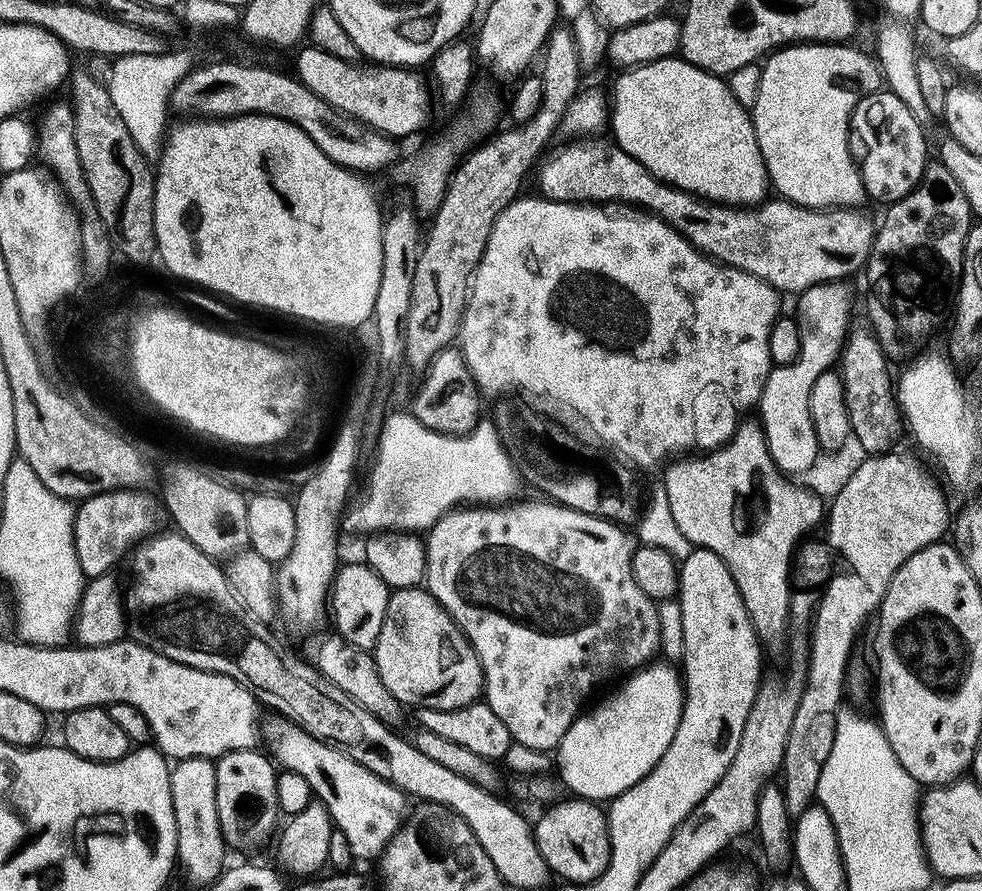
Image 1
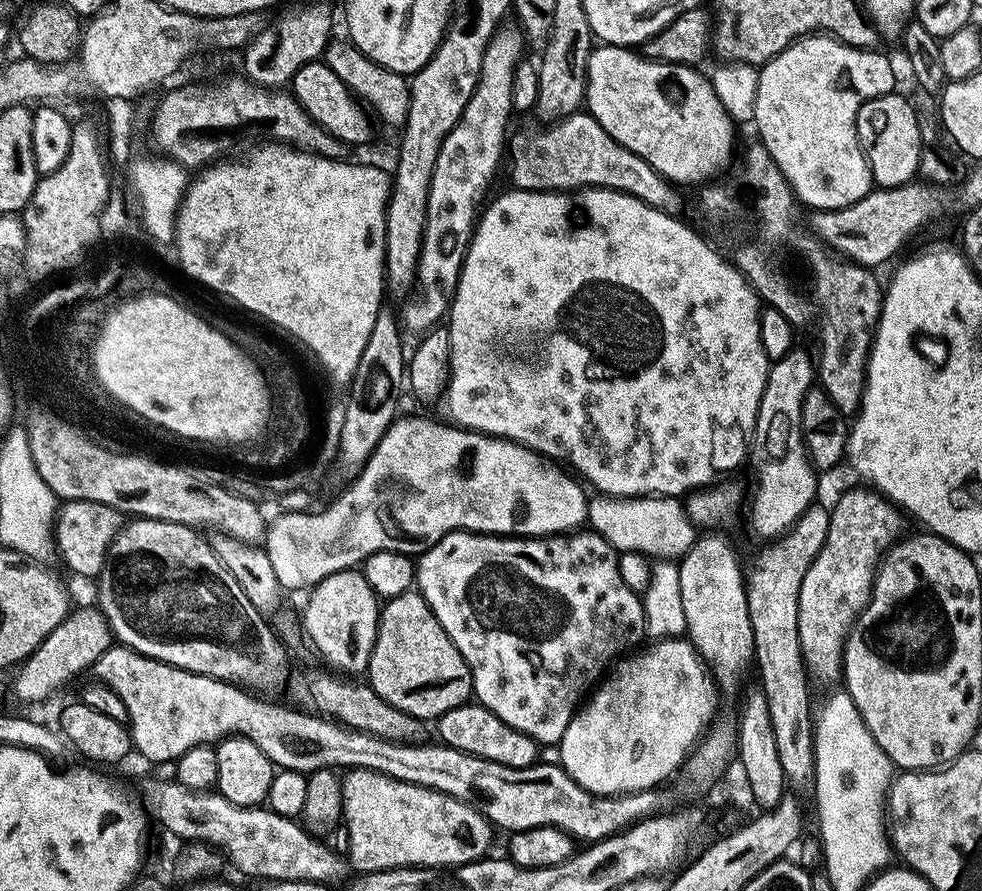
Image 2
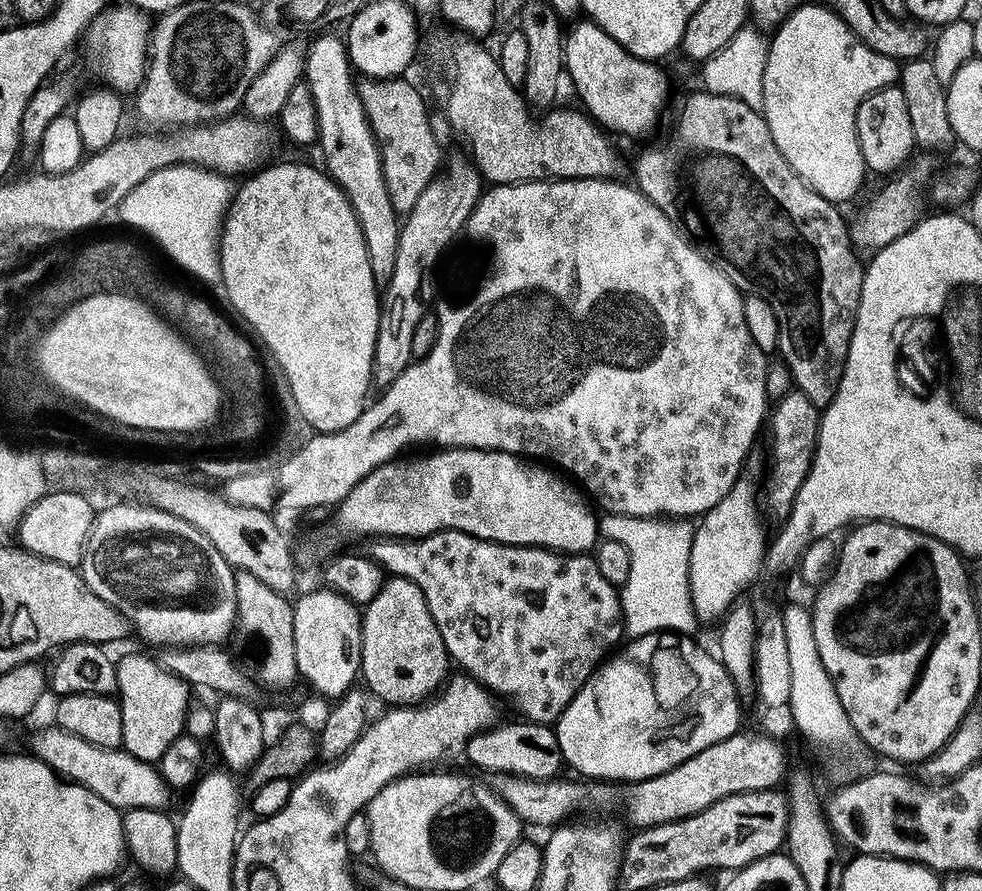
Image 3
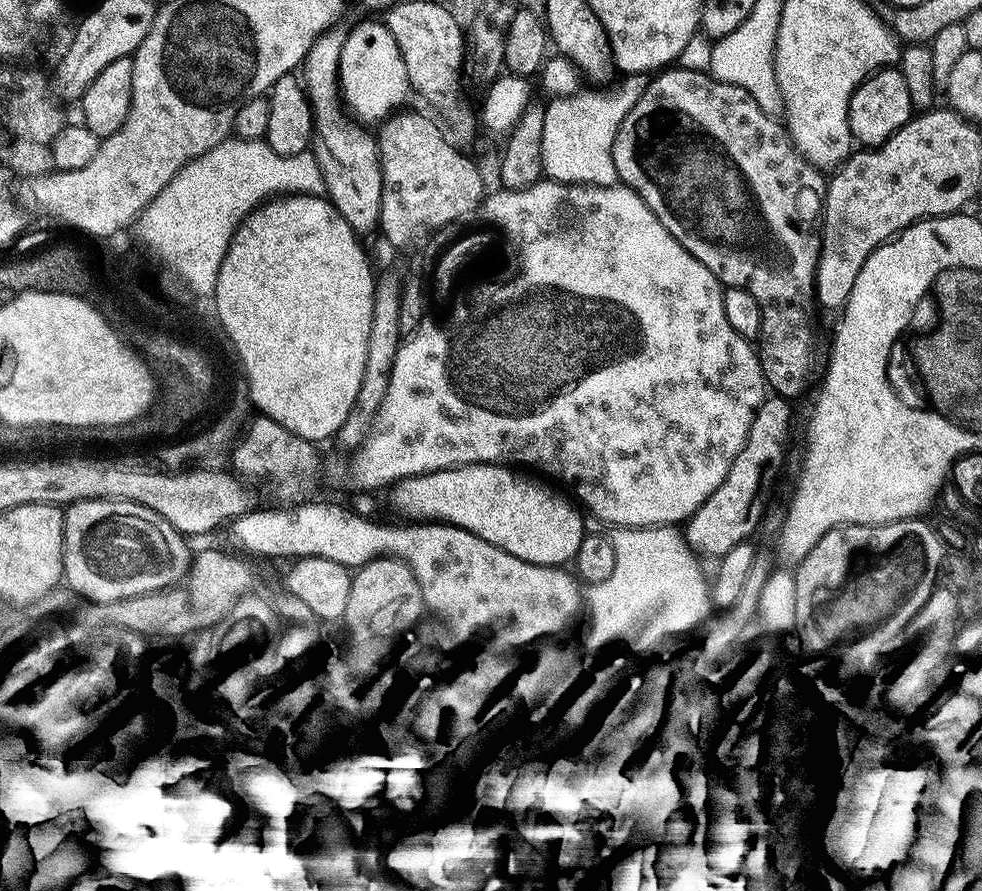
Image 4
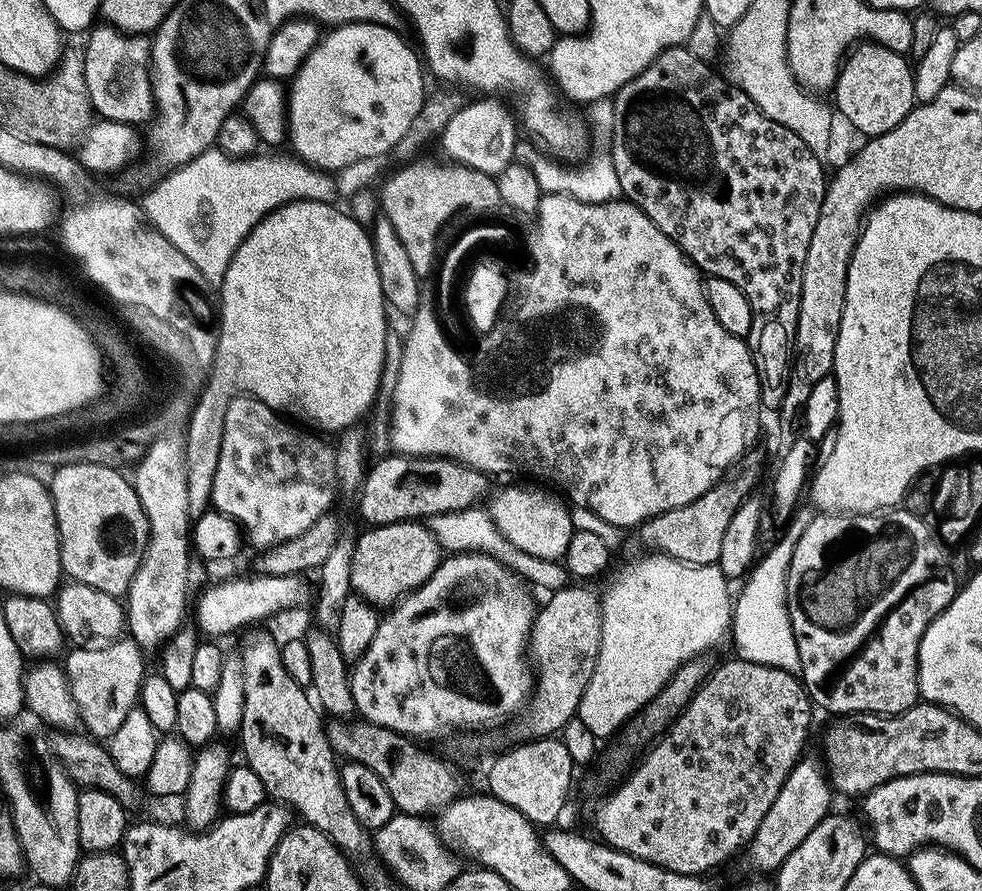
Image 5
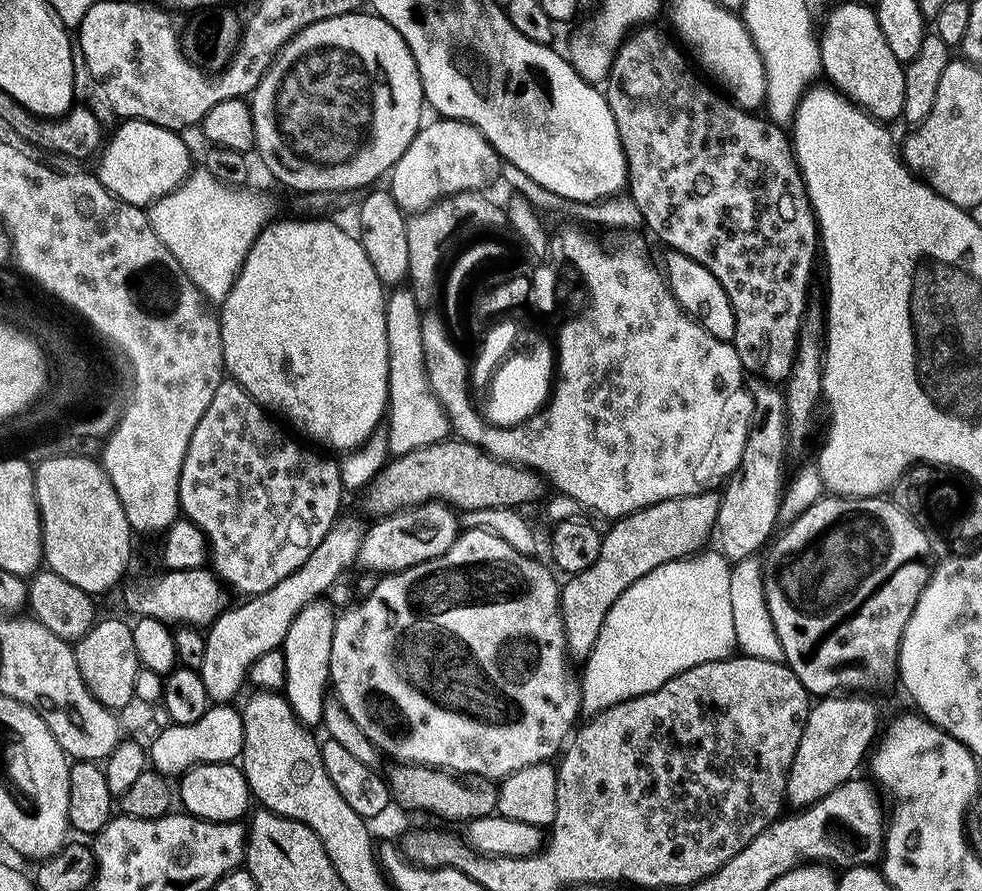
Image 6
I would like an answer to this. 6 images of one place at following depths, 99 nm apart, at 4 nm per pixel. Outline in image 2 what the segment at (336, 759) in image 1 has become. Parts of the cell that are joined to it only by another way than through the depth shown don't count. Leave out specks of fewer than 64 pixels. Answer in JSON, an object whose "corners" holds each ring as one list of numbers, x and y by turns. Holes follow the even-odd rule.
{"corners":[[354,768,343,773,341,784,341,798,343,800,343,813,342,824,349,830,348,848,346,856,349,861,358,869,361,873,365,872,381,872,387,868,434,868,437,870,451,870,453,868,460,868,463,864,473,864,475,860,483,860,489,855,488,847,492,844,492,832,494,833,494,825,475,804,470,804,466,800,459,800,454,796,447,796,445,792,439,792,433,788,423,788,417,784,407,784,401,780,395,780,389,776,383,776,381,772,371,772,369,768],[468,820,468,826,470,826,470,842,468,846,458,840,458,832,460,828,466,824]]}

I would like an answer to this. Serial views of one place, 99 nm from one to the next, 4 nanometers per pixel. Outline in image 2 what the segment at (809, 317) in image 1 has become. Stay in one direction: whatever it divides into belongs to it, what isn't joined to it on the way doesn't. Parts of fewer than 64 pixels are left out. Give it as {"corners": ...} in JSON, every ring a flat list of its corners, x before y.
{"corners":[[787,352,769,367,766,390,762,390,762,402,750,441,750,465,756,485,752,492,750,488,752,513,748,520,764,542,783,537,816,500,818,472,808,458,802,430,802,402,813,386,814,360,804,352]]}

